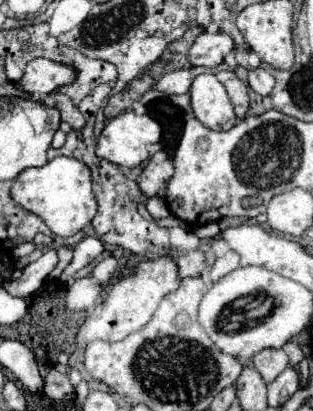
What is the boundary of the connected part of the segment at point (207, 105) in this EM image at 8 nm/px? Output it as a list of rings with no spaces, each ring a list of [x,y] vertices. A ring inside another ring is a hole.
[[[199,74],[191,84],[195,118],[211,130],[231,130],[237,122],[225,86],[213,74]]]

